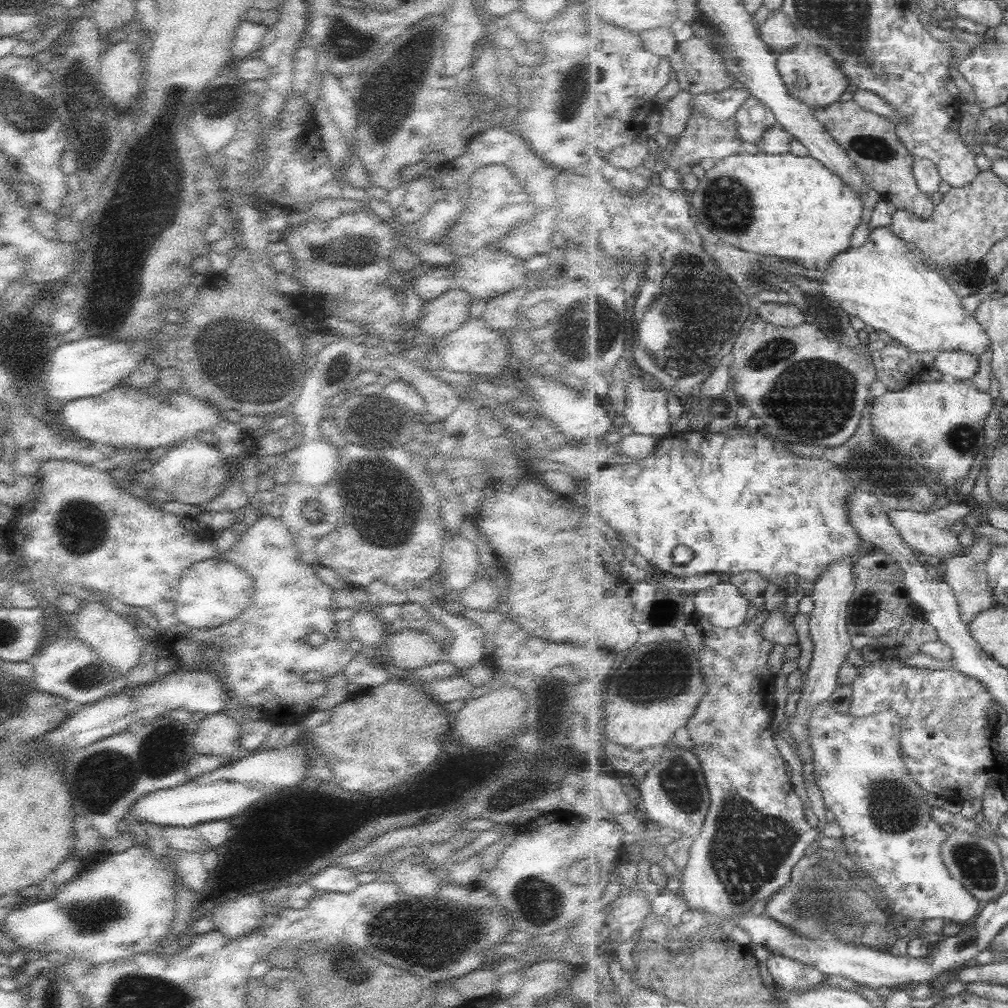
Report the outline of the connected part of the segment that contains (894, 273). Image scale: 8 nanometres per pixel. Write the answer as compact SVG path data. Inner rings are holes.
M888 226L876 227L869 235L869 239L861 247L842 253L836 260L833 260L833 263L830 264L830 268L828 268L828 272L825 272L824 278L819 280L819 282L822 291L824 291L824 295L840 304L842 309L850 314L850 317L858 317L862 319L866 326L874 328L875 331L887 333L890 337L899 341L903 346L910 350L914 350L917 353L964 351L979 356L980 354L984 354L988 347L993 348L992 339L990 339L990 334L986 333L985 326L981 324L981 321L977 319L976 315L970 317L971 315L966 312L964 306L962 306L962 296L950 286L950 282L946 282L946 278L944 278L942 274L939 274L938 270L934 271L930 268L926 268L924 262L918 258L914 251L908 248L906 241L904 241L901 236L898 236L893 230L890 230Z

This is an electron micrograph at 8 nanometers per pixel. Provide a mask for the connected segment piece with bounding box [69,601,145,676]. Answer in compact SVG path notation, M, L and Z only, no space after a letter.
M100 601L84 602L83 607L70 618L74 619L73 628L69 628L70 632L92 647L105 663L114 667L117 676L127 676L138 662L145 645L145 640L136 630L136 625L128 622L125 615L111 610L106 603L102 604Z

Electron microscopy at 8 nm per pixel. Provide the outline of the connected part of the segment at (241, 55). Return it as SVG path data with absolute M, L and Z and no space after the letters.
M242 21L234 35L233 62L237 65L245 58L257 56L260 49L260 42L265 36L271 34L271 28L266 25L251 21Z

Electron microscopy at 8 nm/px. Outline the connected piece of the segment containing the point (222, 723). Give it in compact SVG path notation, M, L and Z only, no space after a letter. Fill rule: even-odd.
M223 710L206 715L197 724L194 733L194 749L198 755L232 757L240 748L241 728L234 717Z

